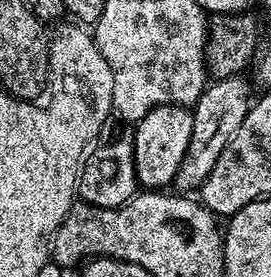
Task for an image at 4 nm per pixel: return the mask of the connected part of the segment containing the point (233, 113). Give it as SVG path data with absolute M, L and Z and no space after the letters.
M236 76L212 81L203 89L202 96L195 101L193 107L193 136L189 140L189 148L185 152L185 160L181 160L181 168L177 168L177 176L173 183L176 191L198 191L202 187L204 180L209 176L209 172L213 172L213 164L217 164L217 156L221 156L225 144L229 144L233 132L237 132L237 128L241 128L241 120L245 120L245 116L250 112L253 105L252 83L250 81L247 83L245 79L246 77Z

